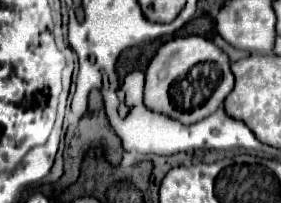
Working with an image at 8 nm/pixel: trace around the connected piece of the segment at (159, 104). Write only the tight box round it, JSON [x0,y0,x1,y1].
[144,36,234,124]

